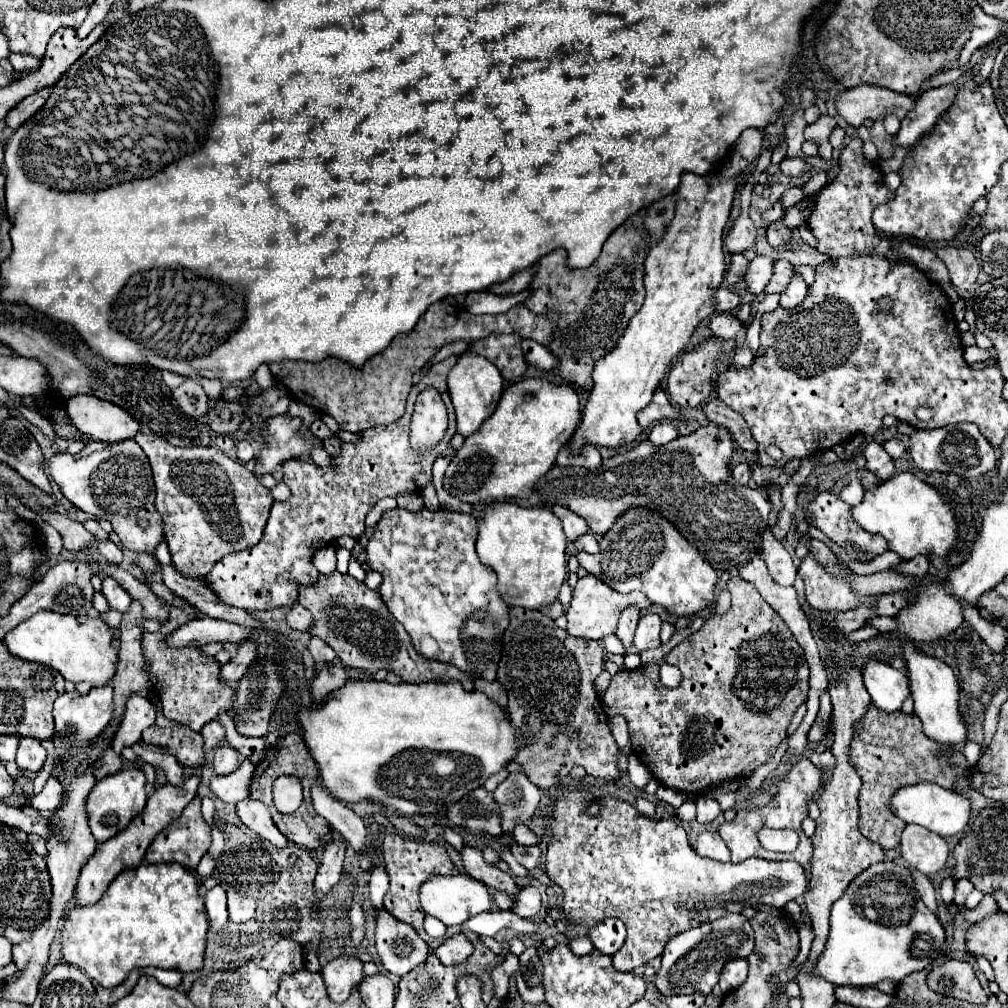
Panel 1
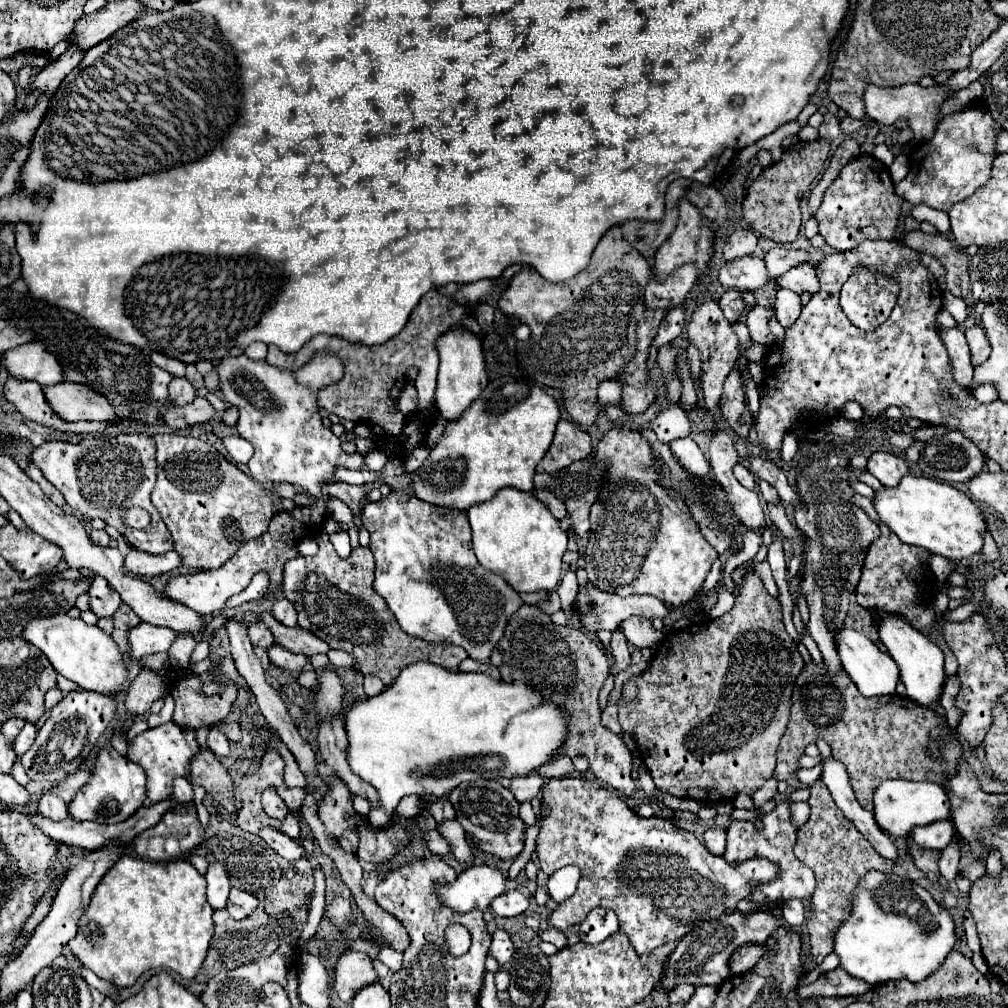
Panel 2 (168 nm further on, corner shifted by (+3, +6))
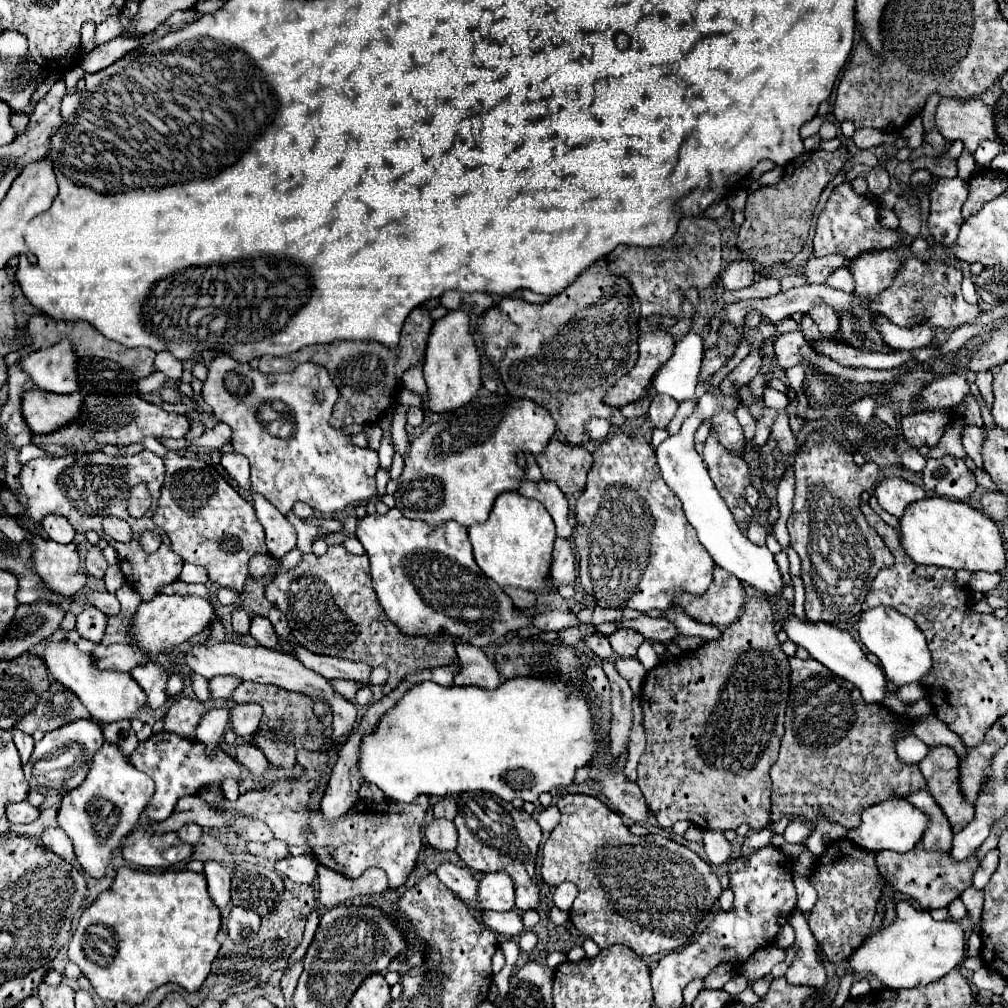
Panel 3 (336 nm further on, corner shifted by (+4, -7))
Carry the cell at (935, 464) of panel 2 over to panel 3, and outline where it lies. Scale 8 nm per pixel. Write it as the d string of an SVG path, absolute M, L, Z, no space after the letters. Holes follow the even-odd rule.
M944 455L942 459L928 459L924 489L946 499L964 501L976 491L976 477L962 459Z

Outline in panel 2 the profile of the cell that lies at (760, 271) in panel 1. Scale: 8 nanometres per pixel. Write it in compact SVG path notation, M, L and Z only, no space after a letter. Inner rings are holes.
M773 248L771 252L767 252L765 256L765 264L769 268L769 276L777 278L781 274L785 274L787 270L801 266L801 264L809 264L811 256L805 250L789 250L789 248Z

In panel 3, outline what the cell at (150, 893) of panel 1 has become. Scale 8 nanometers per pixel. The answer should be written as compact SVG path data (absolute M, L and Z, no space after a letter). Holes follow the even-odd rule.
M120 867L116 877L114 877L114 883L108 891L100 893L96 897L96 901L84 909L82 917L80 917L80 923L72 935L72 941L68 945L68 957L72 963L76 963L80 969L82 969L82 975L90 979L94 991L102 997L102 999L110 999L110 1001L124 1001L124 1003L132 1003L132 1005L138 1005L146 999L148 993L152 993L156 987L164 985L164 983L178 983L180 987L184 987L186 991L198 991L204 983L204 979L208 977L210 973L210 965L214 961L214 957L218 955L218 949L220 949L220 943L216 941L216 933L220 929L220 911L216 909L216 905L212 903L212 899L208 897L208 891L206 891L206 877L204 875L198 875L198 873L192 873L192 871L162 871L162 873L146 873L146 871L136 871L136 869L128 869L128 867Z

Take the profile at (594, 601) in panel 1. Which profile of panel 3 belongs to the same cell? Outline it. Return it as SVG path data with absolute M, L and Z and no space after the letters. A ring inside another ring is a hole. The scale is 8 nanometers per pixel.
M642 615L642 617L638 617L638 619L624 619L624 617L622 617L622 619L614 621L614 623L616 623L620 629L622 629L622 627L630 627L630 629L642 633L648 641L668 643L668 641L672 641L672 639L678 635L674 623L668 621L666 617L650 617L650 615Z

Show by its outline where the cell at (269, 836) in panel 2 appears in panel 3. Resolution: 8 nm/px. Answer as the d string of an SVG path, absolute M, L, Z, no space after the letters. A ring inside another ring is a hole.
M304 855L276 861L276 871L294 883L312 883L316 877L316 863Z

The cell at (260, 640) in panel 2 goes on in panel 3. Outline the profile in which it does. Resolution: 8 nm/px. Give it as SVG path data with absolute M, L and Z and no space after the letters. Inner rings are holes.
M252 617L252 625L250 625L250 635L268 649L276 649L278 647L278 637L274 633L274 627L270 625L270 621L266 617Z

